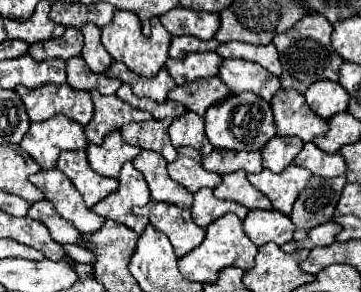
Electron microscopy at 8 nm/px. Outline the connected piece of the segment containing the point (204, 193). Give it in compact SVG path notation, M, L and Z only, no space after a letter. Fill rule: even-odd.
M203 187L195 193L191 213L193 213L193 221L199 227L207 227L209 223L213 223L215 219L219 219L221 215L225 215L229 211L235 213L239 219L245 219L245 215L247 215L247 207L243 207L239 203L233 203L233 201L219 201L213 195L213 191L207 189L207 187Z

